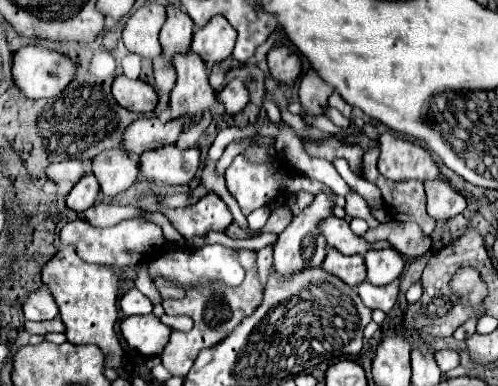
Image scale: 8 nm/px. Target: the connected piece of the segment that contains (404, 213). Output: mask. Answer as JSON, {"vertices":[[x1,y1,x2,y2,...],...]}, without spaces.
{"vertices":[[378,146,370,148,364,154,364,178,382,190,388,216,392,220,412,220,420,224,424,234,432,234,432,230,436,228,436,220,426,212,424,184,420,180,408,182,386,180,376,168,378,154,380,154]]}

